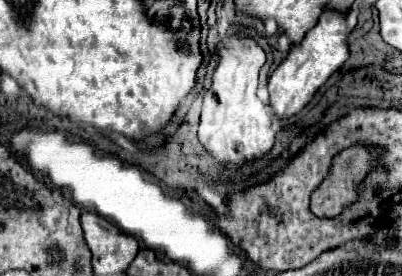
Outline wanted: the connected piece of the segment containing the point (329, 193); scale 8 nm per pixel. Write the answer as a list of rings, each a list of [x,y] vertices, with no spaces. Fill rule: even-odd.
[[[361,145],[345,149],[335,157],[329,177],[311,195],[311,211],[317,217],[335,217],[357,199],[357,185],[371,171],[371,155]]]

